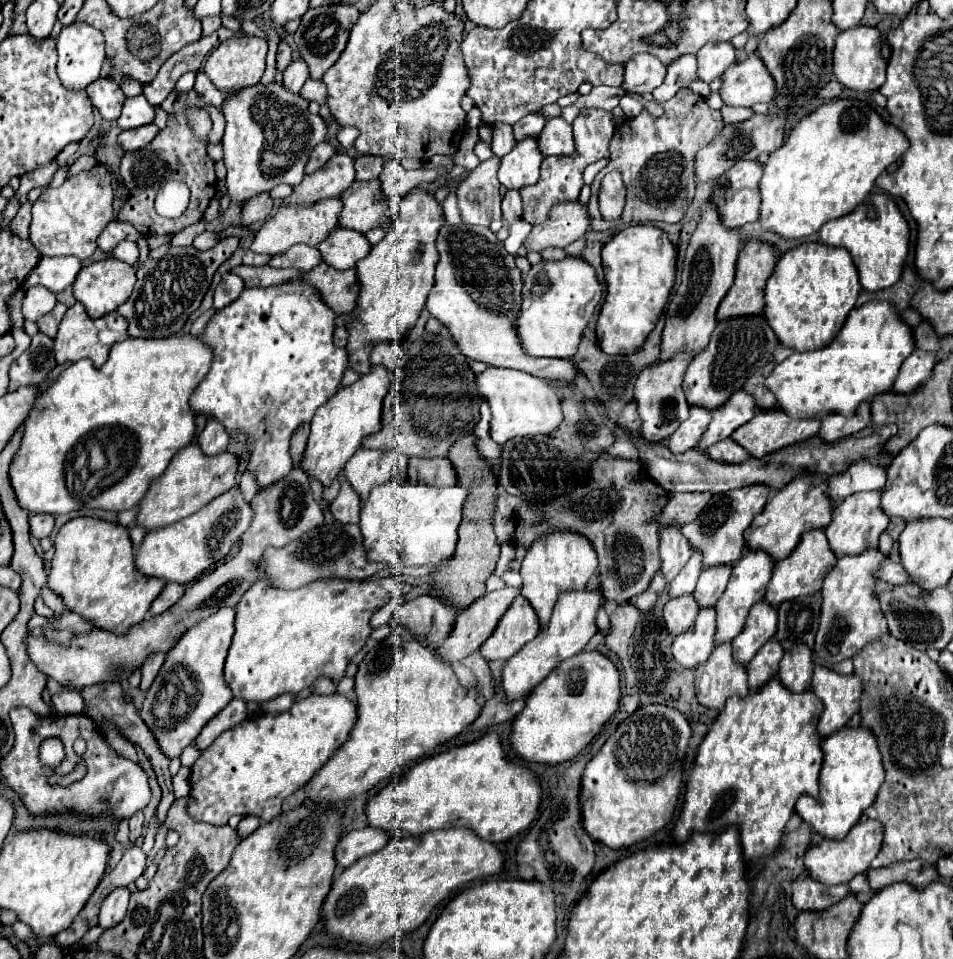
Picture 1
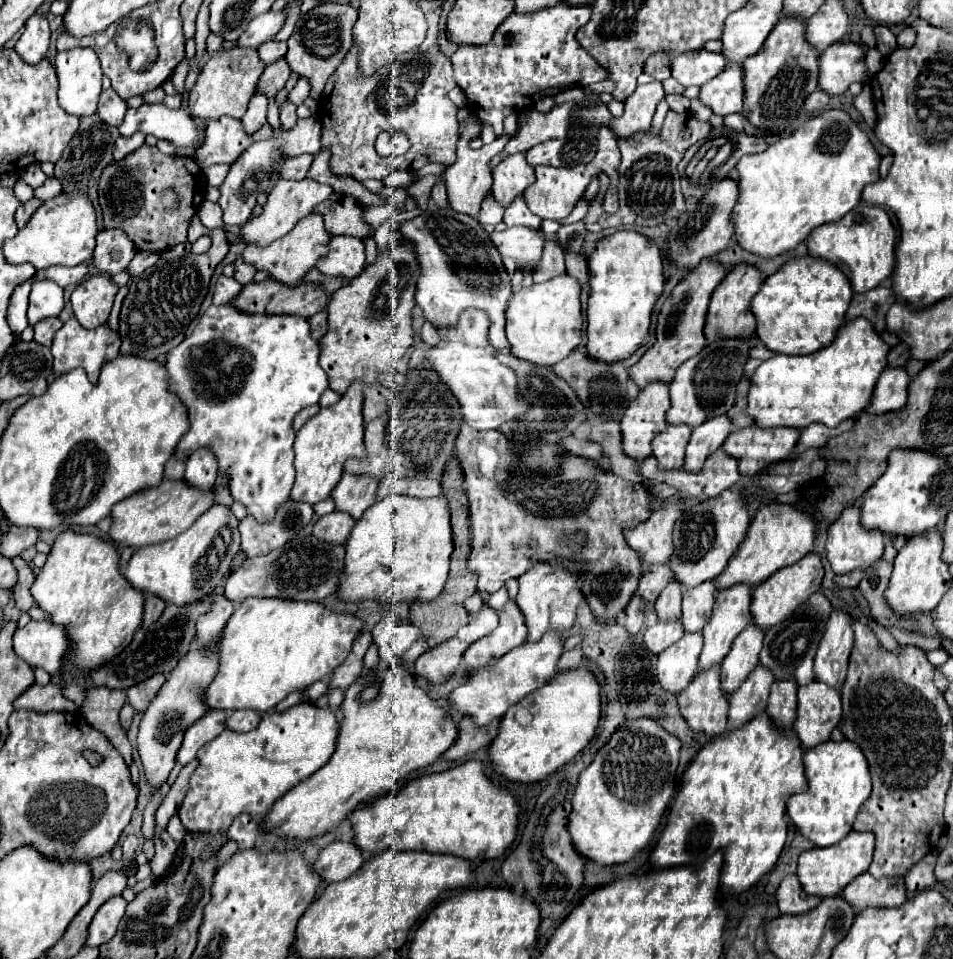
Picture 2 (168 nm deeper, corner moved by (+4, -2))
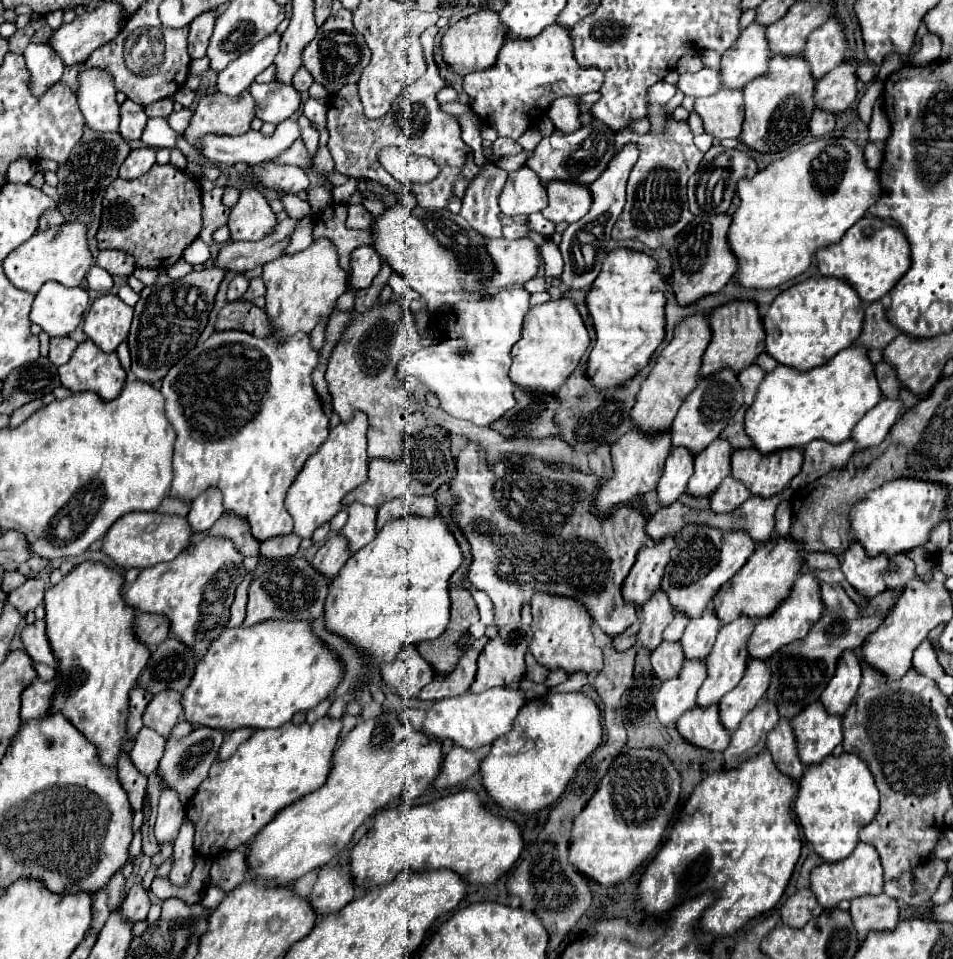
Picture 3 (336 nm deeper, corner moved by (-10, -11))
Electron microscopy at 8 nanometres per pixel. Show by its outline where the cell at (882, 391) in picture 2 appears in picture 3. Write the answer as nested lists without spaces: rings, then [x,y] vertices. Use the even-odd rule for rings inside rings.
[[[881,399],[853,429],[851,437],[857,441],[859,449],[879,445],[887,431],[897,423],[903,413],[903,403],[899,399]]]

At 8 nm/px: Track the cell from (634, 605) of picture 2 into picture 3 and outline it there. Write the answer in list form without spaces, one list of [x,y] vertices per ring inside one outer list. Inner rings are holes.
[[[639,623],[631,625],[623,635],[617,635],[617,637],[613,639],[615,649],[617,649],[617,651],[625,651],[625,649],[633,647],[633,645],[635,645],[635,639],[637,639],[637,633],[639,633]]]

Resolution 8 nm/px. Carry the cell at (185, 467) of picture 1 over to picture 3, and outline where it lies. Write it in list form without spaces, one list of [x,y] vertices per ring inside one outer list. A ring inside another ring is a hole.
[[[127,513],[121,519],[117,519],[115,525],[111,525],[111,531],[107,531],[103,551],[123,569],[139,567],[147,569],[161,561],[175,559],[183,549],[191,543],[191,527],[185,517],[179,515],[163,515],[163,513]]]

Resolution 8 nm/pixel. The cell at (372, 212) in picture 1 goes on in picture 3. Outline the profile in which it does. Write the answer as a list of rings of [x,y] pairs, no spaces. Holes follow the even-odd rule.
[[[335,203],[329,209],[325,209],[321,215],[317,215],[313,237],[331,239],[339,251],[341,267],[349,273],[351,251],[361,245],[373,245],[373,237],[371,237],[371,229],[349,229],[345,221],[347,221],[347,207]]]

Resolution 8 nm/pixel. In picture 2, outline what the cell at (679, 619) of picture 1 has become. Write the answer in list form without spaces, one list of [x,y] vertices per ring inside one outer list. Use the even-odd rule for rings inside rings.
[[[657,622],[645,632],[643,644],[651,654],[659,654],[671,644],[675,644],[685,632],[681,630],[681,622]]]

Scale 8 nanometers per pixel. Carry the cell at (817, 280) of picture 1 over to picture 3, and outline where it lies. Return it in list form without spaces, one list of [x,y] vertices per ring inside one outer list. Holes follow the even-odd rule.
[[[809,277],[779,293],[771,303],[763,321],[767,333],[765,351],[781,365],[807,371],[851,347],[861,333],[861,325],[863,303],[849,283],[843,283],[841,279]]]

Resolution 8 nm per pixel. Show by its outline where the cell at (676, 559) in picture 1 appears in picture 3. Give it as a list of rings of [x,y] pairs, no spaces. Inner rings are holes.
[[[655,591],[655,595],[651,595],[651,599],[643,605],[641,615],[639,615],[639,623],[641,623],[641,631],[639,631],[639,639],[637,645],[643,645],[647,649],[655,649],[663,639],[663,631],[665,627],[671,623],[675,611],[671,611],[671,603],[667,599],[667,595],[663,595],[663,591]]]

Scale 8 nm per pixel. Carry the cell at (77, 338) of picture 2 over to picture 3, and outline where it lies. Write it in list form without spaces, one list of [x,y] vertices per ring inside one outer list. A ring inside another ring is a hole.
[[[91,339],[83,341],[75,349],[73,357],[69,359],[69,363],[59,367],[59,375],[61,375],[61,383],[67,389],[71,389],[73,393],[77,393],[77,391],[95,391],[103,401],[115,399],[121,393],[121,387],[123,387],[123,383],[127,379],[127,373],[125,373],[125,369],[119,363],[117,353],[99,351],[99,347]]]

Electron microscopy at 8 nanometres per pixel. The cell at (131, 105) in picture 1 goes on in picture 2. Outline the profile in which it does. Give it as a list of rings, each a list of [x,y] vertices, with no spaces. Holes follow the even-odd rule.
[[[143,104],[139,110],[129,108],[123,124],[119,126],[119,132],[121,132],[121,136],[133,136],[137,130],[143,134],[153,134],[159,140],[167,140],[173,146],[201,148],[205,144],[205,128],[199,128],[187,110],[181,110],[181,108],[171,110],[163,104]]]

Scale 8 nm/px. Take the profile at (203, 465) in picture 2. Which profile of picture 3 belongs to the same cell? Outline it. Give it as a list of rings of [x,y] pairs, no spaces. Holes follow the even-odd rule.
[[[209,487],[207,491],[203,491],[203,495],[199,495],[197,499],[191,501],[187,521],[195,533],[207,531],[215,523],[215,519],[219,519],[223,515],[221,499],[223,497],[219,495],[219,491],[215,491],[215,487]]]

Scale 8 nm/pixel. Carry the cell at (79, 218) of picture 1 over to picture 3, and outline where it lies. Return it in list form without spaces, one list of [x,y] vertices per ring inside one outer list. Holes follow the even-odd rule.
[[[63,223],[61,229],[51,227],[47,231],[37,231],[31,239],[21,243],[3,261],[3,271],[17,289],[23,289],[29,293],[39,293],[39,289],[47,281],[57,281],[65,287],[81,285],[93,263],[95,263],[95,259],[91,255],[89,241],[87,241],[87,225]]]

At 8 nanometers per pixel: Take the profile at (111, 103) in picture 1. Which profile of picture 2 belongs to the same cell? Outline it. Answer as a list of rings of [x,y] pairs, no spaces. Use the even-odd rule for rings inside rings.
[[[113,88],[101,92],[97,114],[103,122],[107,122],[111,126],[119,126],[125,118],[125,112],[127,112],[127,104],[123,98],[119,98],[119,94],[115,94]]]

